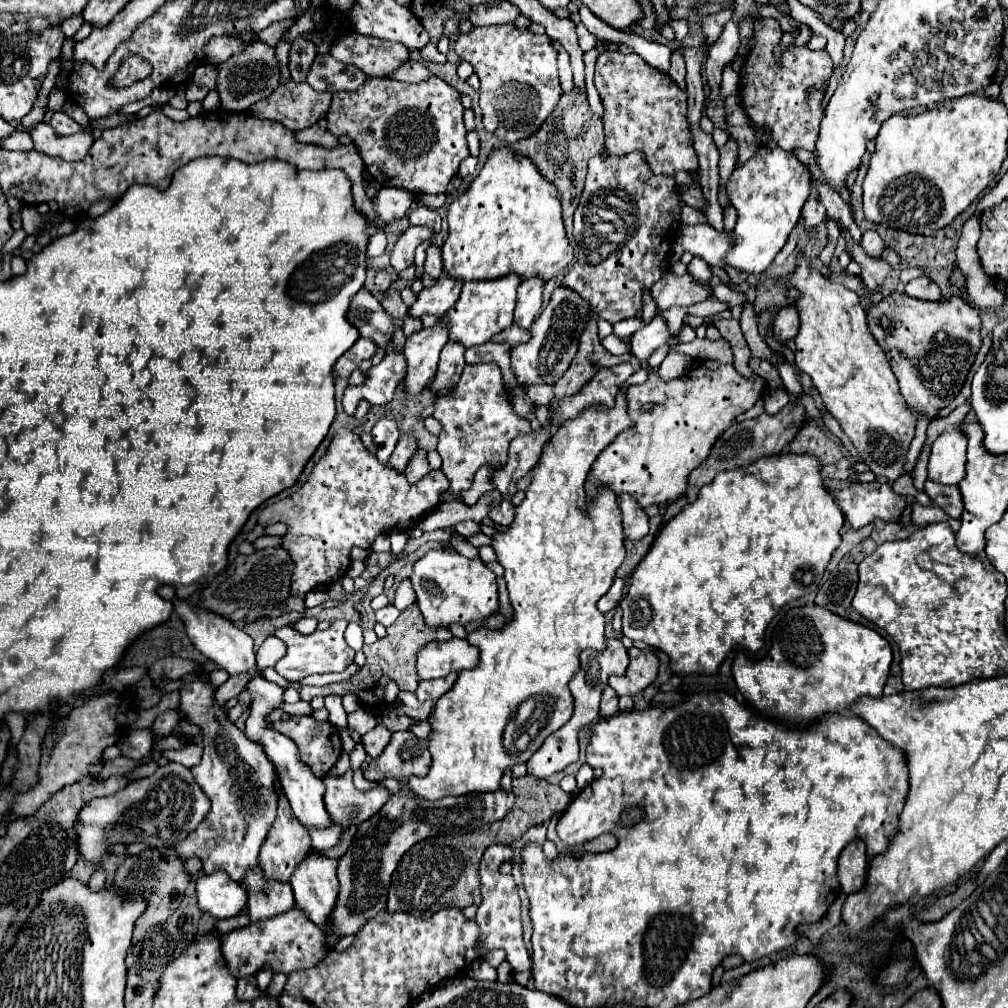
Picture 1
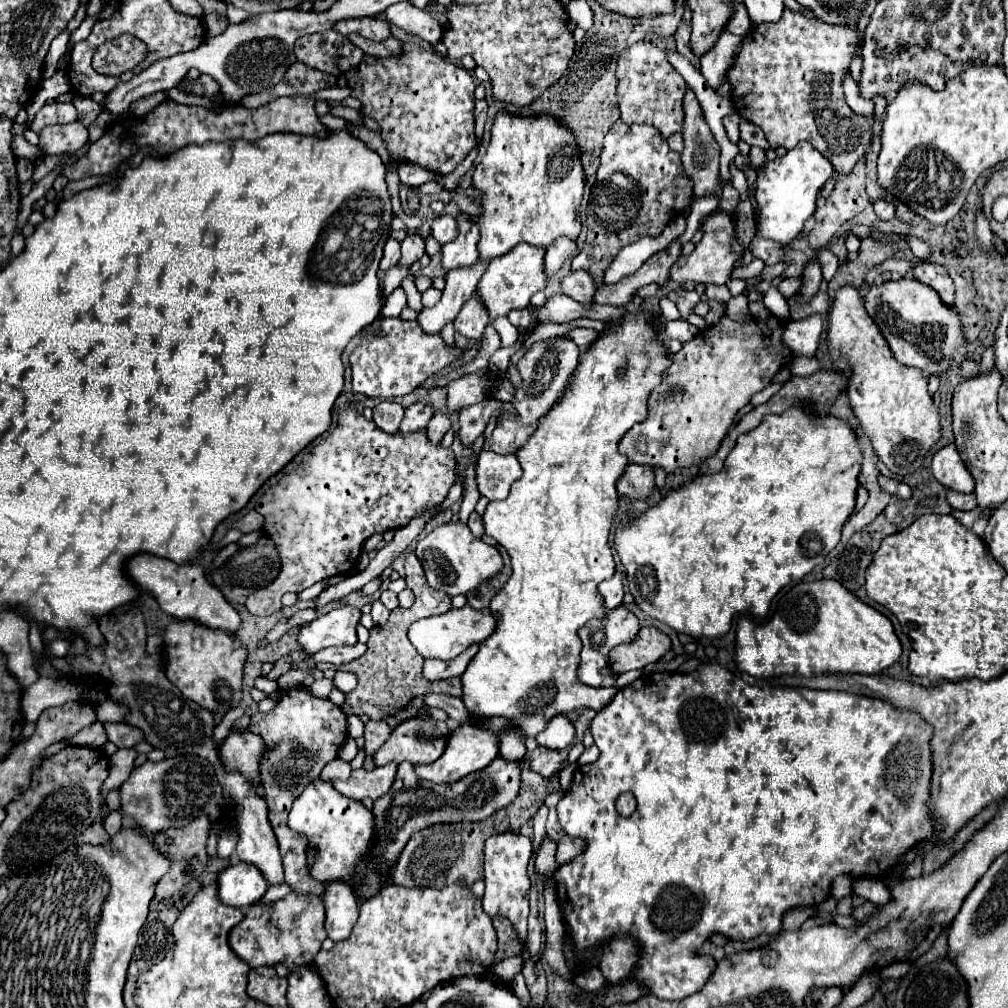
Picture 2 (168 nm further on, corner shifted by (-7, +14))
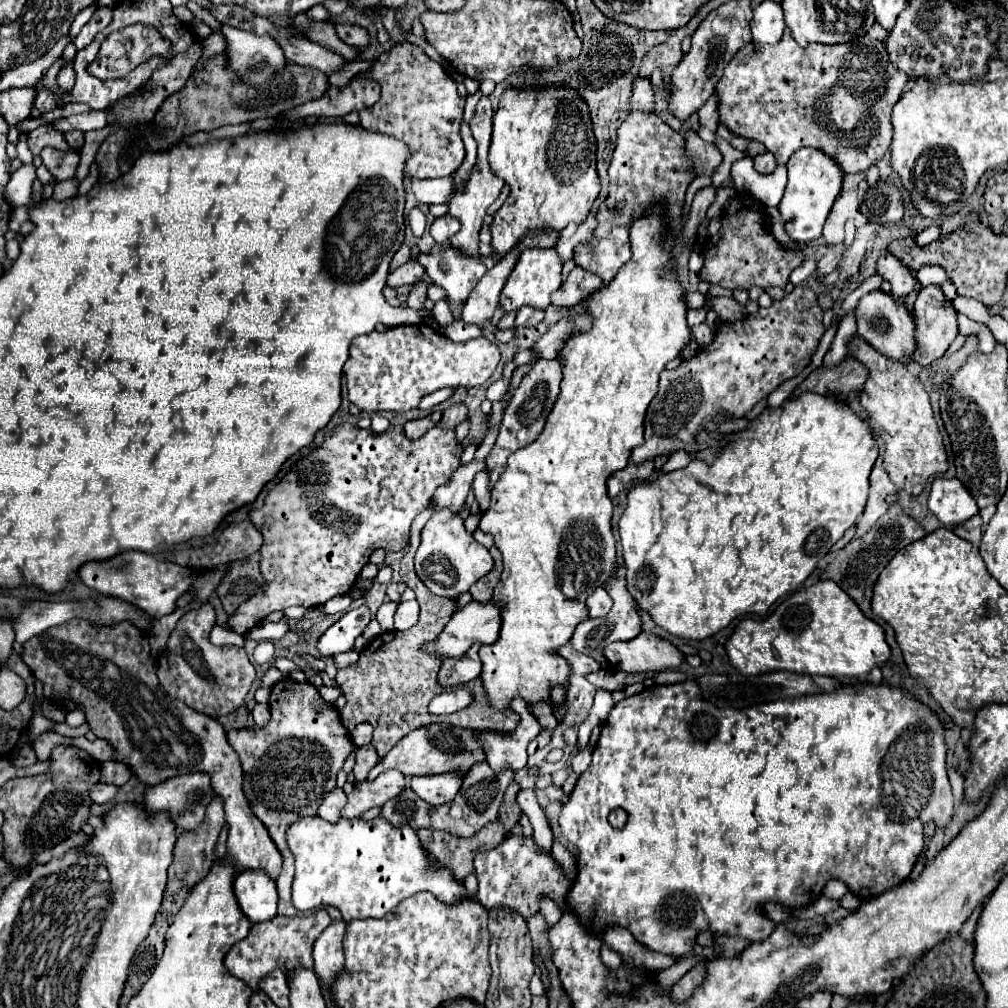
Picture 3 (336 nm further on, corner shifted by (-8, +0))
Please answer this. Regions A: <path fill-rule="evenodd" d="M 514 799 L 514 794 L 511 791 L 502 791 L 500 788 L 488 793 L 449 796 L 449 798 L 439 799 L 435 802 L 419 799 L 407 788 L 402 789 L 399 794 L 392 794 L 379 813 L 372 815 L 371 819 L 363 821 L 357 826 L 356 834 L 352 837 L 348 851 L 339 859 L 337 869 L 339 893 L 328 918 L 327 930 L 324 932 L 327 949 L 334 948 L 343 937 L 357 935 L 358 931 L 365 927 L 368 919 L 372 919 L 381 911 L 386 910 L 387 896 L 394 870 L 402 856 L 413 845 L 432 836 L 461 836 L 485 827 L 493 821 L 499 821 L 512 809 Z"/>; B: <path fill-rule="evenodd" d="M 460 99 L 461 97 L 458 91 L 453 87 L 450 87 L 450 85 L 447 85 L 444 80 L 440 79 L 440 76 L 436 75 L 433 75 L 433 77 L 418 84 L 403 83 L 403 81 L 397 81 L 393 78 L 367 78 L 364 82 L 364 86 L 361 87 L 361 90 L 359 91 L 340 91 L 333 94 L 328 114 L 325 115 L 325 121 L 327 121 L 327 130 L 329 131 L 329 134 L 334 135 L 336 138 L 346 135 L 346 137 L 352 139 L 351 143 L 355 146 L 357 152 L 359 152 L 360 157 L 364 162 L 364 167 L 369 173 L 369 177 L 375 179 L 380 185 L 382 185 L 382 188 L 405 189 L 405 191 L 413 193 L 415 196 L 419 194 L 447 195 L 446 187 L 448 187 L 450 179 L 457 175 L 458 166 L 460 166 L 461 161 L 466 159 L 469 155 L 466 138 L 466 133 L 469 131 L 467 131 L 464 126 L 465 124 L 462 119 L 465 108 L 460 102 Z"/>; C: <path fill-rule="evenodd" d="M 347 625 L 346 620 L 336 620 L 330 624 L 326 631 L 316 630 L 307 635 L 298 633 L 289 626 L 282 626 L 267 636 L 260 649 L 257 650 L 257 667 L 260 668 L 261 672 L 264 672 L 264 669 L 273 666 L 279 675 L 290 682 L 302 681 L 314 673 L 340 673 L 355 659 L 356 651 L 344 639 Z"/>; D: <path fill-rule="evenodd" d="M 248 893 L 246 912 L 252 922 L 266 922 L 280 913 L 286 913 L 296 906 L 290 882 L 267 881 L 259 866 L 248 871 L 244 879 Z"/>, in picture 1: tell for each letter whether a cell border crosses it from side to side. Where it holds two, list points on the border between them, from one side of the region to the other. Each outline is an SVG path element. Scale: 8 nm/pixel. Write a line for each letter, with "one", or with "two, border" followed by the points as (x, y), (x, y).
A: one
B: one
C: two, border (272, 634), (276, 635), (285, 646), (285, 653), (273, 666)
D: one

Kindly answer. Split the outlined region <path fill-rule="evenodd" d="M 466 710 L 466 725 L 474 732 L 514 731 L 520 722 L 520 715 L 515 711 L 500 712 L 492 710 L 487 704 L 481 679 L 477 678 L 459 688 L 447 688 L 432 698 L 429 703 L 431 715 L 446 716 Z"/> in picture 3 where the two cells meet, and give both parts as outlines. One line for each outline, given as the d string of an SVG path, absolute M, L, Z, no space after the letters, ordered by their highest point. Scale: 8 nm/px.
M477 678L464 685L467 690L472 693L472 702L465 707L466 725L468 729L474 732L500 731L510 732L514 731L520 722L520 715L515 711L500 712L492 710L492 707L487 704L487 699L483 691L481 679Z
M465 687L447 688L432 698L429 703L429 713L435 716L446 716L457 711L461 712L467 705L470 705L472 698L471 691Z

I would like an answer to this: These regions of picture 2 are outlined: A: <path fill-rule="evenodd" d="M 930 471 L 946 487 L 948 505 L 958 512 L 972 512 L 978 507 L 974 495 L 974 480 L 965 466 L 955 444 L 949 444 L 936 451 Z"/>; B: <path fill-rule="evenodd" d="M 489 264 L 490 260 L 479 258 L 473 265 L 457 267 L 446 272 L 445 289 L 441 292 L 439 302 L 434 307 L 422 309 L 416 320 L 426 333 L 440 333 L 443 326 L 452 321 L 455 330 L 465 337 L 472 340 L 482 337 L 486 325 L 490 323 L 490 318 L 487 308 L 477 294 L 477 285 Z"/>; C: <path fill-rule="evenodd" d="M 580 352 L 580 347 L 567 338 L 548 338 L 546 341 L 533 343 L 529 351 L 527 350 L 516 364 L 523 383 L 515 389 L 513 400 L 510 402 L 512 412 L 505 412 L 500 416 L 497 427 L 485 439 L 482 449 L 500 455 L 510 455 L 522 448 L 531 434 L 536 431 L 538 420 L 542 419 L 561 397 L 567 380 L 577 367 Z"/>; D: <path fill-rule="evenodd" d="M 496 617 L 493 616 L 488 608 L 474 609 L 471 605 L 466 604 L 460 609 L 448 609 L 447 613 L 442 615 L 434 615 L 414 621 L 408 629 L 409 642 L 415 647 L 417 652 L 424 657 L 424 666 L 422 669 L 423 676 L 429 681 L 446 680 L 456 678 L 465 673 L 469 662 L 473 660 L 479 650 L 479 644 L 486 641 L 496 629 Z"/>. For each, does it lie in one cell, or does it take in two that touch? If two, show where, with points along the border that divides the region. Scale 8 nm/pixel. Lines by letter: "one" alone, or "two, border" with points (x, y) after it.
A: two, border (946, 490), (951, 489), (953, 491), (973, 493)
B: two, border (476, 289), (466, 299), (453, 319), (454, 321)
C: one
D: two, border (478, 644), (469, 644), (456, 656), (448, 660), (432, 657), (424, 658)

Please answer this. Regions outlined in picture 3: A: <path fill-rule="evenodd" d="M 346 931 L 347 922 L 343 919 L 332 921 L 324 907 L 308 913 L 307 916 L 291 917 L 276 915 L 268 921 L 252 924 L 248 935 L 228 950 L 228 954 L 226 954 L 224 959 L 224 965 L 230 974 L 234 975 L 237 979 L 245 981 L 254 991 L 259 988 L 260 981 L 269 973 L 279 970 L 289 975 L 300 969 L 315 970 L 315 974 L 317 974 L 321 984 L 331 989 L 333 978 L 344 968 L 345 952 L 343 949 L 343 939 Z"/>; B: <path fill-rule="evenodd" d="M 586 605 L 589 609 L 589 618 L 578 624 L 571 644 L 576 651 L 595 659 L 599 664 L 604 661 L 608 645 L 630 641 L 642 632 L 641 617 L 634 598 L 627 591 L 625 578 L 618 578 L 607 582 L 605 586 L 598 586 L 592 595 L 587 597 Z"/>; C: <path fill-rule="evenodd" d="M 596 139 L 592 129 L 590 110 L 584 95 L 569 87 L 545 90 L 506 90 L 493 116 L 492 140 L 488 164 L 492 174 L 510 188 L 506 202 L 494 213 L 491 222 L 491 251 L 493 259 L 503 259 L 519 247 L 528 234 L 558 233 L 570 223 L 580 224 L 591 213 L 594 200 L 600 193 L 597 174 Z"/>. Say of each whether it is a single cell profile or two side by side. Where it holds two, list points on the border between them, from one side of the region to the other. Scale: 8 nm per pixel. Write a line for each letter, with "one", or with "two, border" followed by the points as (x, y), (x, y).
A: two, border (332, 921), (312, 943), (313, 969)
B: two, border (605, 586), (612, 604), (603, 616), (589, 618)
C: one

